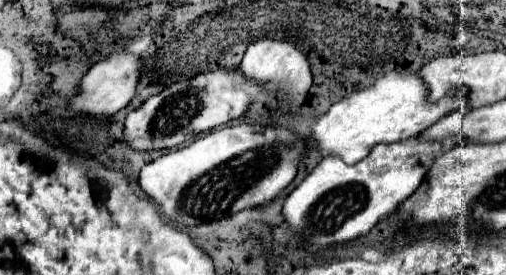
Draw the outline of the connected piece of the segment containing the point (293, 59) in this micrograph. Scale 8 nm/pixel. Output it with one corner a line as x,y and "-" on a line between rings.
263,37
263,39
259,39
259,41
255,41
247,47
245,57
239,65
239,71
251,81
257,79
259,83
265,83
267,91
277,91
281,95
277,99
279,105
291,107
291,109
297,109
297,107
303,105
305,95
307,95
307,91
313,83
307,55
303,51
299,51
293,43
273,41
273,39
267,39
267,37

